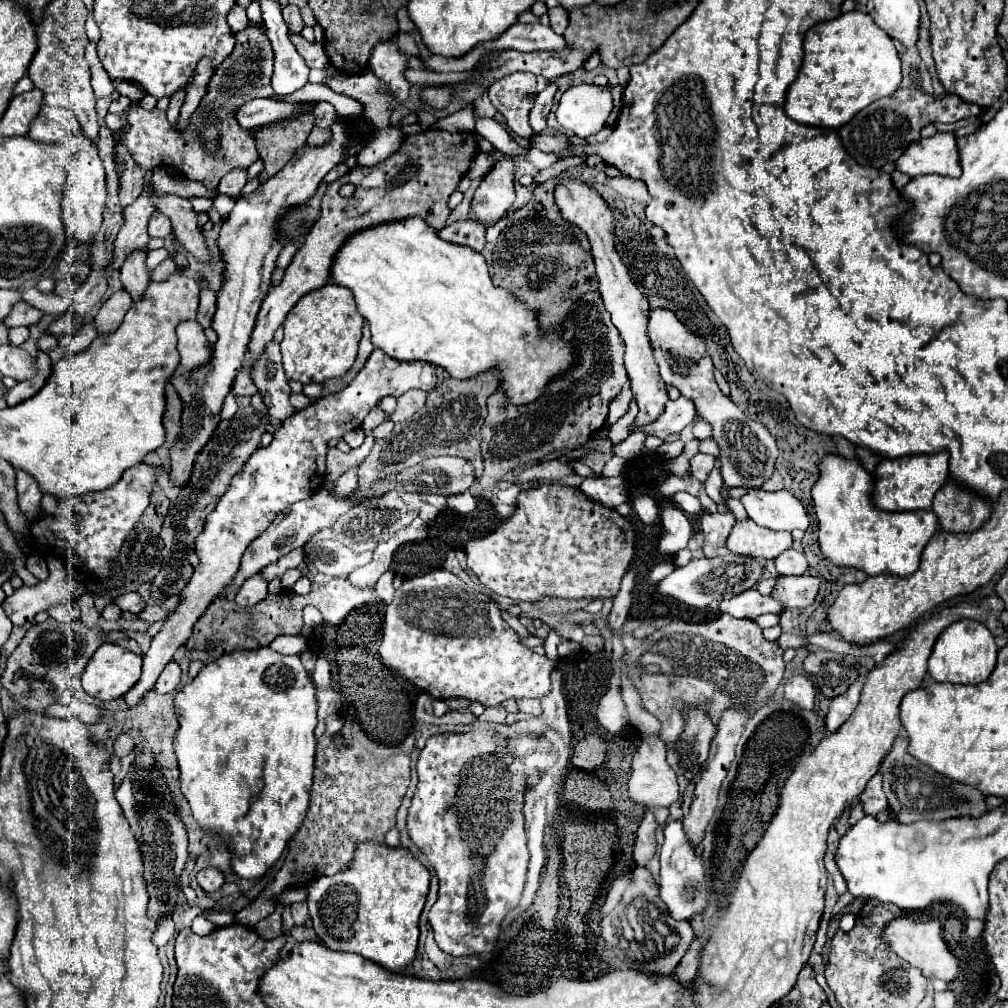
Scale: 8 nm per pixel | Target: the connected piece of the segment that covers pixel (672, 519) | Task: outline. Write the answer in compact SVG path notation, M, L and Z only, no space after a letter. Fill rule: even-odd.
M667 506L661 512L663 538L659 542L661 554L675 554L687 546L692 536L692 527L685 512L676 506Z

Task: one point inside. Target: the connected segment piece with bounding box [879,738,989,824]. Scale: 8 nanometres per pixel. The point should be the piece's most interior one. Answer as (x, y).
(915, 792)

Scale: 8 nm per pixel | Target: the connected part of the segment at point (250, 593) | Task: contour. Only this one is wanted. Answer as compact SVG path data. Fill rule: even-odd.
M253 574L251 578L247 578L247 582L239 588L235 602L239 606L255 606L257 602L261 602L263 598L267 598L267 580L263 578L263 574Z

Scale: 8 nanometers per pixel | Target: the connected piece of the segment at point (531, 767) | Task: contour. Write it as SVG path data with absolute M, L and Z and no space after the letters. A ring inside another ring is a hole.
M473 730L473 732L467 732L467 734L437 734L437 736L431 736L427 740L425 748L421 750L419 760L417 760L419 784L417 784L417 792L413 796L413 804L409 808L407 830L409 830L409 836L415 842L415 846L419 846L423 850L423 854L427 856L427 860L433 864L437 878L439 878L439 898L429 912L429 924L435 932L437 946L445 954L449 954L449 956L469 956L469 954L491 952L495 948L501 920L505 918L505 914L511 908L515 908L519 904L519 898L521 898L521 892L523 892L523 886L525 886L527 864L529 864L529 850L527 850L527 836L525 836L525 816L523 816L525 778L527 776L541 776L541 772L545 772L547 766L553 766L555 760L557 760L557 754L543 736L539 736L539 738L519 736L519 740L507 740L501 734L495 734L495 732L489 732L489 730Z

